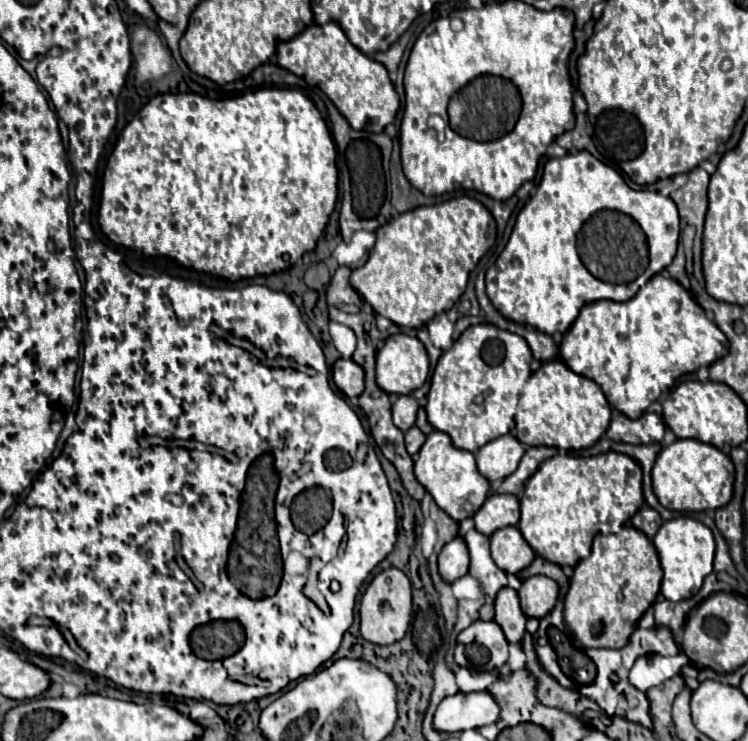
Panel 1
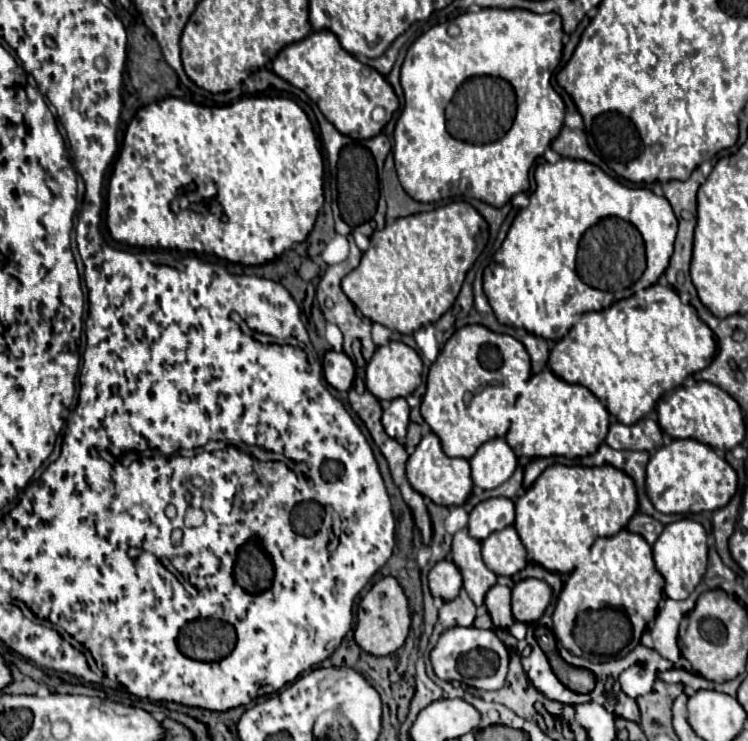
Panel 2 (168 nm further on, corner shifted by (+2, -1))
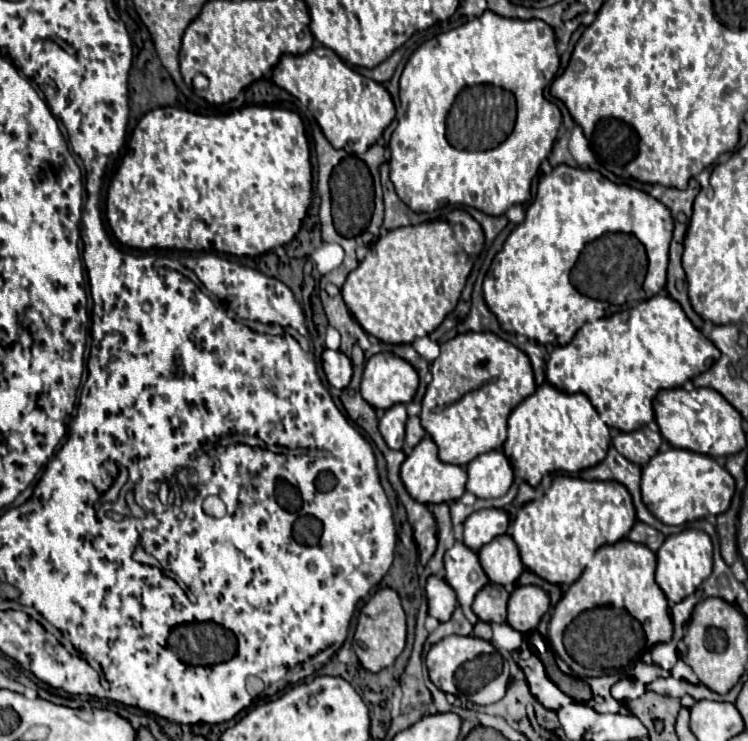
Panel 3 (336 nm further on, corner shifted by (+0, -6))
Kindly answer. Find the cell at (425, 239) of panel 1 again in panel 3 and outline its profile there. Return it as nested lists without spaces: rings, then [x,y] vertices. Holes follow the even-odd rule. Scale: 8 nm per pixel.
[[[452,210],[444,220],[404,226],[380,236],[366,258],[352,270],[342,286],[342,296],[358,324],[372,336],[388,344],[410,344],[414,338],[428,336],[454,310],[466,278],[484,248],[484,232],[466,210]]]

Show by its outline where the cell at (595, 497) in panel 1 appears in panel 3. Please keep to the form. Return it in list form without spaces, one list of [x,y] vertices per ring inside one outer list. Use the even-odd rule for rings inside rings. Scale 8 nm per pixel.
[[[556,476],[542,498],[520,508],[510,534],[526,568],[552,584],[572,584],[594,552],[604,544],[626,538],[634,522],[636,510],[632,496],[620,482]]]

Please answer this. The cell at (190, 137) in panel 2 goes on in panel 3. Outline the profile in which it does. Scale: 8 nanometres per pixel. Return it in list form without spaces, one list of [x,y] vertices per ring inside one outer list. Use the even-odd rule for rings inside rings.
[[[174,106],[156,108],[142,116],[136,124],[132,138],[128,142],[128,154],[124,156],[110,188],[106,200],[106,220],[116,236],[116,240],[128,248],[176,248],[176,250],[194,250],[194,252],[222,252],[232,256],[262,256],[276,246],[284,246],[296,238],[300,232],[302,220],[306,218],[308,206],[312,202],[312,164],[310,164],[310,144],[304,132],[300,116],[292,110],[272,108],[272,106],[246,106],[226,116],[200,116],[188,110]]]

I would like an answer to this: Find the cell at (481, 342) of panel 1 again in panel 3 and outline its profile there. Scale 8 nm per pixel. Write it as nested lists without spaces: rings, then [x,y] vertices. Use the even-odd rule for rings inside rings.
[[[464,332],[444,342],[440,346],[440,356],[434,360],[430,372],[432,372],[432,382],[428,384],[426,396],[422,400],[420,420],[424,430],[436,442],[440,460],[458,466],[466,466],[470,460],[490,450],[504,452],[506,422],[508,417],[510,418],[510,412],[522,400],[526,400],[526,396],[532,396],[534,388],[538,388],[530,358],[522,350],[518,350],[516,346],[498,338],[492,332]]]

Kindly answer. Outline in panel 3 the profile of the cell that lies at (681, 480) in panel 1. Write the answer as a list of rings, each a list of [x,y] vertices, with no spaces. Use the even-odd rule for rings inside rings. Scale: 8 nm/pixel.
[[[670,448],[666,452],[658,452],[658,456],[642,468],[642,500],[664,524],[680,526],[684,522],[706,518],[708,514],[722,514],[728,510],[732,496],[732,474],[706,454]]]

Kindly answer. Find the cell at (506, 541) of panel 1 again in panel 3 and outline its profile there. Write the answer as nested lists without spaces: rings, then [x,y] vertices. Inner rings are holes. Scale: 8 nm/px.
[[[508,534],[496,536],[490,544],[486,544],[478,552],[478,558],[480,558],[480,564],[486,572],[486,576],[490,578],[490,582],[496,582],[502,586],[514,584],[524,570],[520,552],[518,552],[512,536],[508,536]]]

